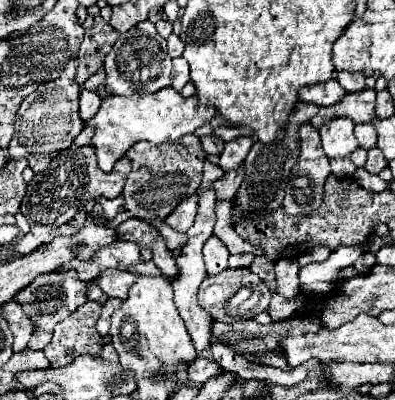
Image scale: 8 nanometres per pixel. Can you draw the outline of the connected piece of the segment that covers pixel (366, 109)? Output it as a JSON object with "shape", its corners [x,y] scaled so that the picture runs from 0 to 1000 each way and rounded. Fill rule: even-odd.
{"shape":[[[916,223],[906,233],[881,233],[856,258],[846,258],[846,288],[830,288],[825,298],[886,293],[901,308],[927,308],[952,293],[947,263],[952,263],[952,228],[947,223]]]}

